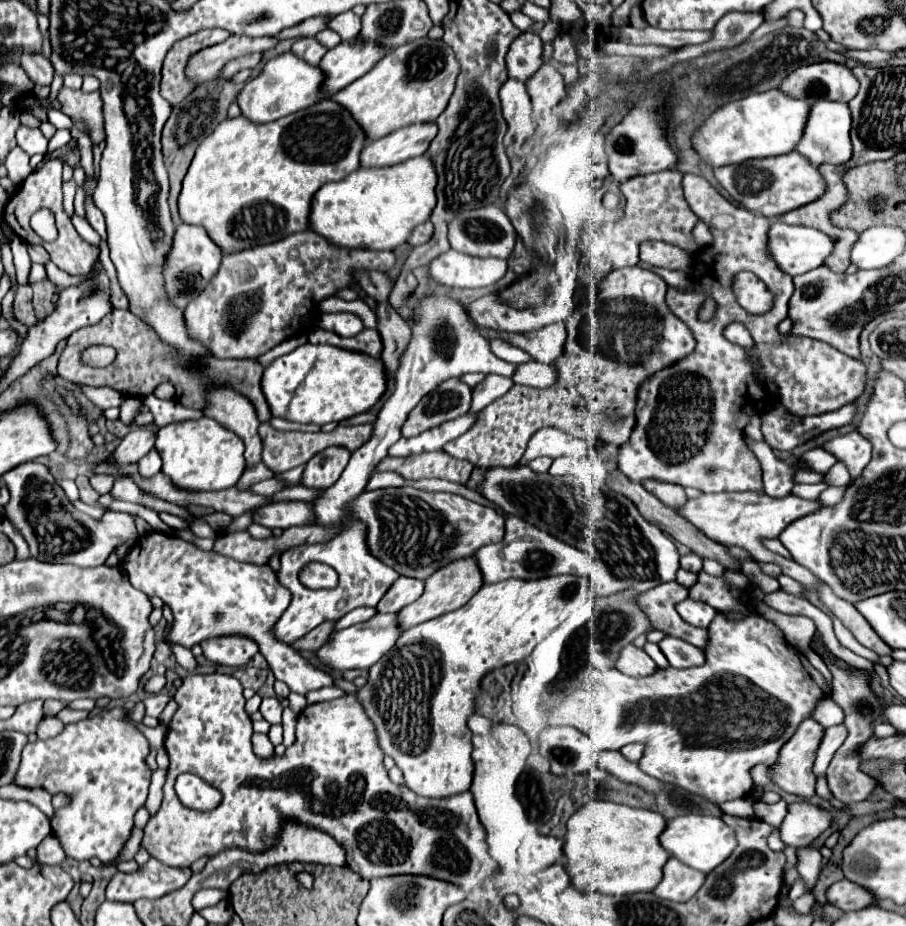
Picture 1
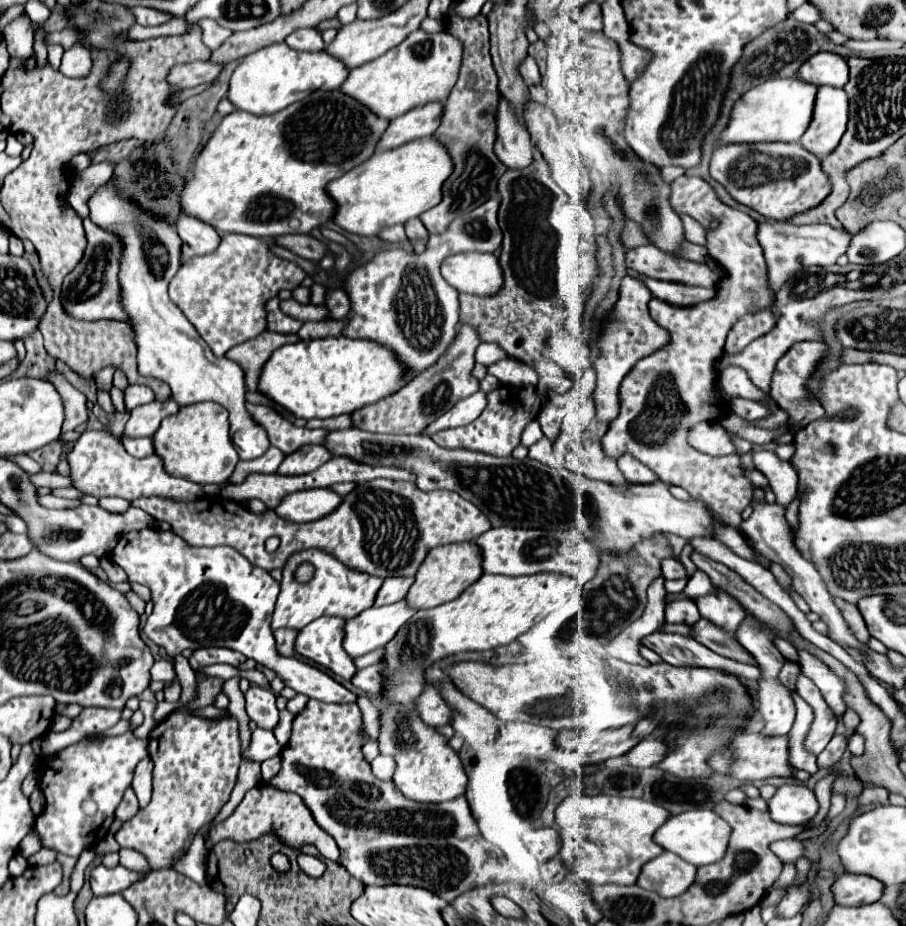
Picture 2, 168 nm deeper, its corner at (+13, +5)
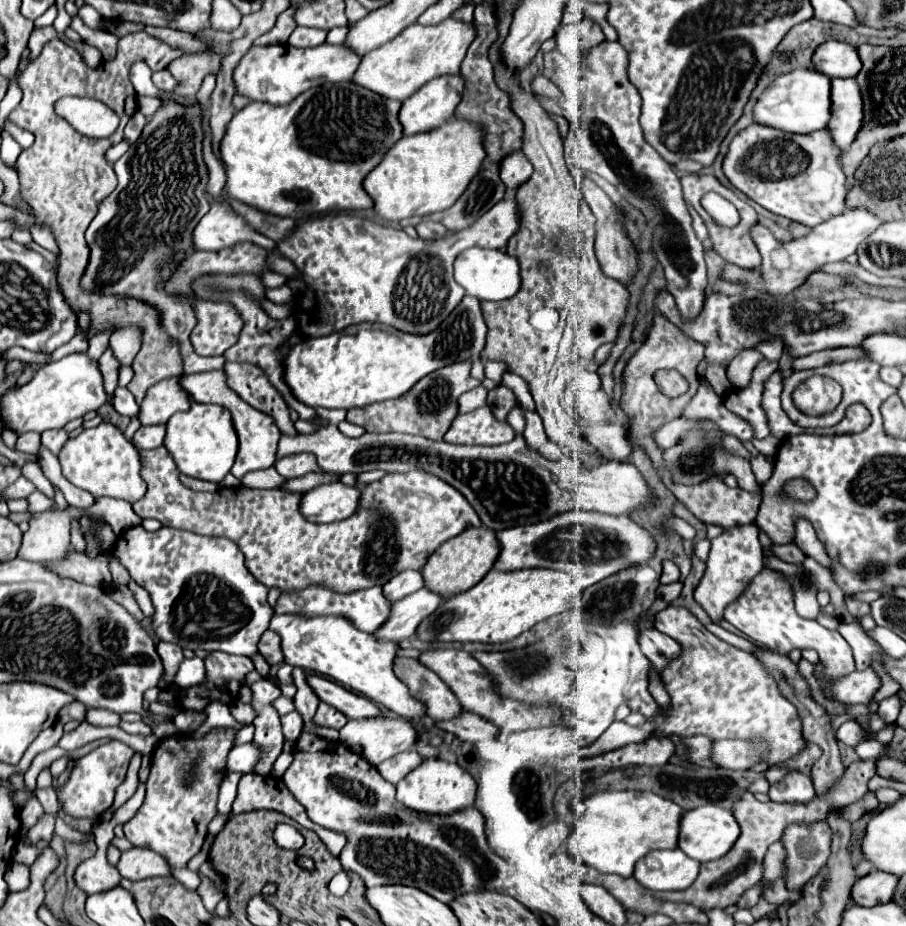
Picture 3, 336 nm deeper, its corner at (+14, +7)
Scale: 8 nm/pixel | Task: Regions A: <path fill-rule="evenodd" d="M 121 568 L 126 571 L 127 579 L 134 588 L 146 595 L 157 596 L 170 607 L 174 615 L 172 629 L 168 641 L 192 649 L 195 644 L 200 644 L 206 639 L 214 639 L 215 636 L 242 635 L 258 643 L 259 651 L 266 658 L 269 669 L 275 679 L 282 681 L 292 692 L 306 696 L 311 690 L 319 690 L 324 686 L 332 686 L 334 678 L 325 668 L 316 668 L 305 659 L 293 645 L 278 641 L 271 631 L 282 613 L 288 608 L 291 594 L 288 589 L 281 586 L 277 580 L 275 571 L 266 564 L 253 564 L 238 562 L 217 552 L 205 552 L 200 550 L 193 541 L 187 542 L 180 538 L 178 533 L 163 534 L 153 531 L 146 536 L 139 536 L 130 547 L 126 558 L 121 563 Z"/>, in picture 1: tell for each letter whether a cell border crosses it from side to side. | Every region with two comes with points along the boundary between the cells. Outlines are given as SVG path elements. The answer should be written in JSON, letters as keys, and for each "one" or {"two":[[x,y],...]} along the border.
{"A":"one"}

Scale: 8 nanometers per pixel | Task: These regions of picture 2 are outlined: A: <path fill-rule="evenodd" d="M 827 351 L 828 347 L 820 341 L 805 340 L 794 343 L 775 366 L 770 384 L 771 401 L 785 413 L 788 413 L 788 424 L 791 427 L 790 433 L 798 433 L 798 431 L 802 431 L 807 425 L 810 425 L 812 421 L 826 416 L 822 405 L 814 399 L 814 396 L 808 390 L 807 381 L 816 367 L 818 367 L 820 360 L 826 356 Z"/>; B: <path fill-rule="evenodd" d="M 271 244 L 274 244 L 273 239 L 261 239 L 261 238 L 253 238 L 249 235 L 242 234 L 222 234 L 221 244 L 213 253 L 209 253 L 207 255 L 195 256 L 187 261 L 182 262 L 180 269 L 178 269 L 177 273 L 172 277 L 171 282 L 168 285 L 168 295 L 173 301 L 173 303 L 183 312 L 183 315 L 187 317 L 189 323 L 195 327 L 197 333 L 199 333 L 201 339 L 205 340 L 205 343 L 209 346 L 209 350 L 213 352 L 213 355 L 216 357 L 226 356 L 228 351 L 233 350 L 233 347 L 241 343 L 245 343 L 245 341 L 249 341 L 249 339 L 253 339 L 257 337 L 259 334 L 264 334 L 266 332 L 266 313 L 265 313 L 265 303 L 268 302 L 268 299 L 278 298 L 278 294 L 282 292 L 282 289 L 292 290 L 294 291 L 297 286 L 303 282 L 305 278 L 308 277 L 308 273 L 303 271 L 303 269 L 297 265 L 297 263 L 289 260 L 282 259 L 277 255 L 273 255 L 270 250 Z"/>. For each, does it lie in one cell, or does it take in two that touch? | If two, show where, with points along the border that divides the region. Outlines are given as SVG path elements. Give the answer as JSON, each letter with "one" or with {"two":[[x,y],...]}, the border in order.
{"A":"one","B":"one"}

